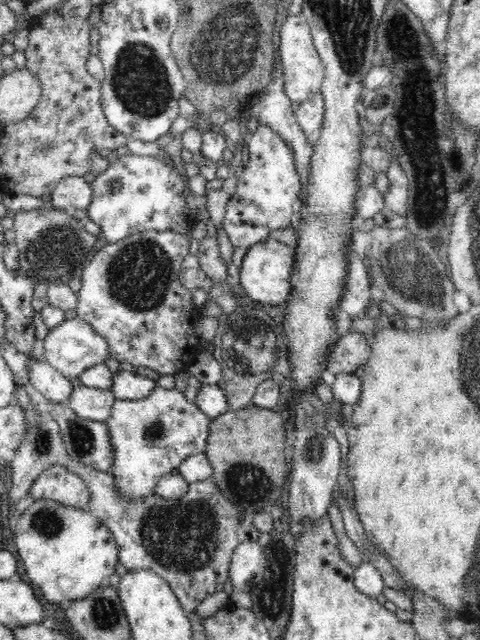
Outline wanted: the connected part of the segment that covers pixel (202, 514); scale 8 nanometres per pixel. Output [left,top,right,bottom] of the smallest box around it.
[64,459,260,614]

